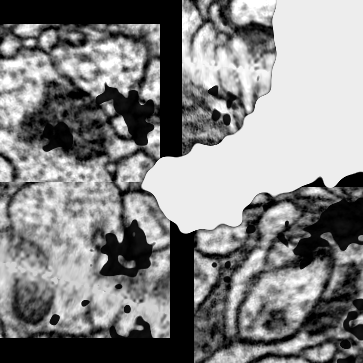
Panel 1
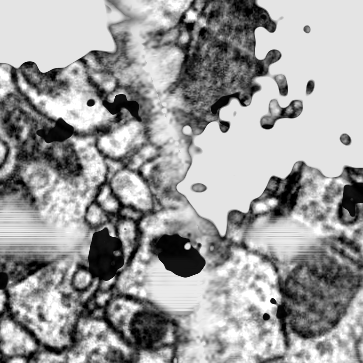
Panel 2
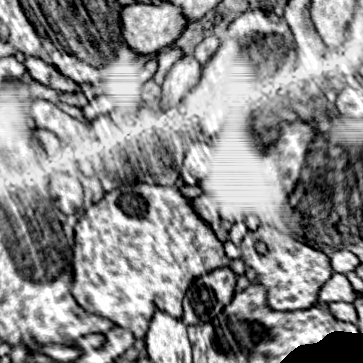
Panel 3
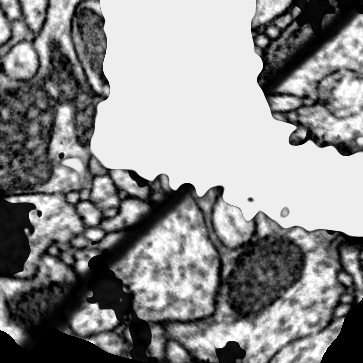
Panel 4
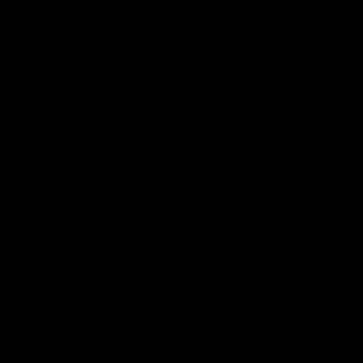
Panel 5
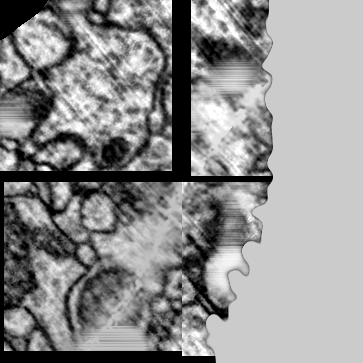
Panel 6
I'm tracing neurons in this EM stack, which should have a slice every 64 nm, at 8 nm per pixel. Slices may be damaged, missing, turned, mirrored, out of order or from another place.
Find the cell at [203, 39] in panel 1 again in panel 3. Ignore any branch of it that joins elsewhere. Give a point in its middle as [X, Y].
[9, 235]

